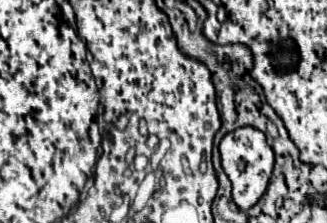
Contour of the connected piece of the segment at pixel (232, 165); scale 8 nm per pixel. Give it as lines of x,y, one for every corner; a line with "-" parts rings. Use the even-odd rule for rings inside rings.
242,127
222,138
219,151
221,164
226,175
232,181
232,189
266,189
272,169
274,169
274,151
266,135
252,127

